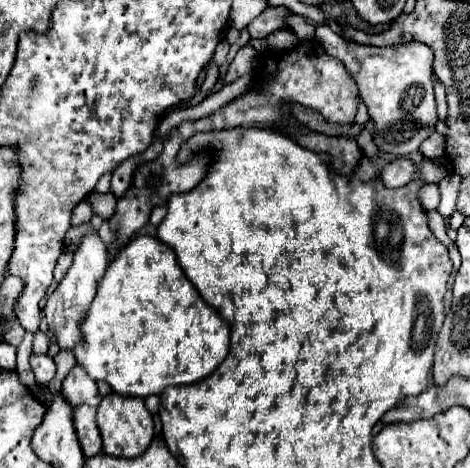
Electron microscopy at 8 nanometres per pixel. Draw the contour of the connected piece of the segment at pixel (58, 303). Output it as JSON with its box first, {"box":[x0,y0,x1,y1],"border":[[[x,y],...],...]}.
{"box":[44,234,108,350],"border":[[[88,234],[78,246],[70,270],[66,272],[66,276],[62,278],[62,282],[58,284],[54,294],[48,298],[48,304],[44,308],[44,316],[48,320],[48,326],[54,330],[56,338],[58,338],[60,350],[74,348],[74,344],[82,338],[80,322],[86,316],[86,308],[90,306],[90,300],[94,298],[98,280],[102,278],[102,272],[106,270],[106,266],[108,266],[108,254],[106,254],[104,242],[100,240],[98,234]]]}

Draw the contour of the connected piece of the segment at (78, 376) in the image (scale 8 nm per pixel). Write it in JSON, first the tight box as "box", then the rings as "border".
{"box":[62,364,102,408],"border":[[[74,364],[74,368],[64,378],[62,394],[66,396],[66,400],[70,402],[72,408],[76,408],[80,404],[98,406],[102,400],[96,382],[86,374],[86,370],[80,364]]]}

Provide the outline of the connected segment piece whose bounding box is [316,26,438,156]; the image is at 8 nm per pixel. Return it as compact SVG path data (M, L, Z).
M330 26L316 28L316 40L324 50L342 60L348 72L360 86L360 96L374 122L374 144L388 154L408 156L416 152L424 138L436 132L436 102L432 92L432 52L426 44L410 42L400 46L362 46L346 42L342 36L330 30Z

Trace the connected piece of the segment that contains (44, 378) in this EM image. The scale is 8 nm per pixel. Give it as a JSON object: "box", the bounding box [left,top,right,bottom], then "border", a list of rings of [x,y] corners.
{"box":[30,354,56,386],"border":[[[32,354],[30,356],[30,366],[32,366],[32,372],[36,374],[36,382],[44,384],[44,386],[56,374],[56,364],[54,364],[54,360],[48,354]]]}

